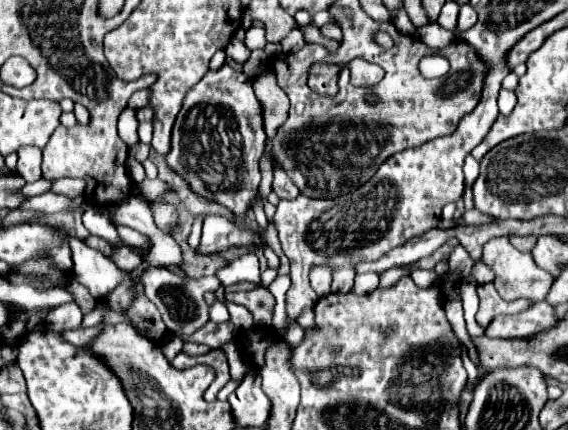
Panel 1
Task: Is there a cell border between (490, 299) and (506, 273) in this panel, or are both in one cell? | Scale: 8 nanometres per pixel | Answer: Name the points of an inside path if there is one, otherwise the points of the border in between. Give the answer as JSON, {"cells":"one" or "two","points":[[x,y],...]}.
{"cells":"two","points":[[494,282],[495,289],[499,292],[499,295],[501,295],[501,297],[506,302],[515,302],[515,300],[525,298],[534,303]]}

